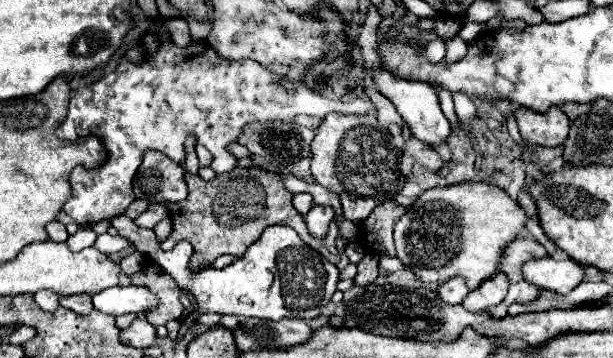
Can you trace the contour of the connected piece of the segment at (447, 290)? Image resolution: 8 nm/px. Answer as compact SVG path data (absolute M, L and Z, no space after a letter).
M450 279L450 281L442 283L442 285L436 289L438 297L440 297L444 303L450 303L450 305L462 303L462 299L468 295L468 291L470 291L470 289L466 287L464 279Z

